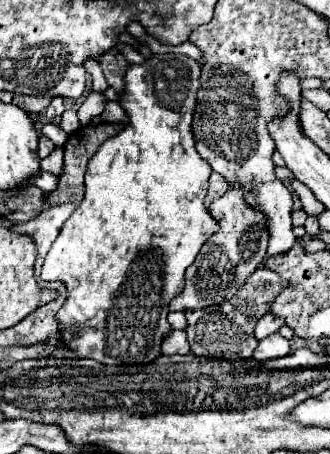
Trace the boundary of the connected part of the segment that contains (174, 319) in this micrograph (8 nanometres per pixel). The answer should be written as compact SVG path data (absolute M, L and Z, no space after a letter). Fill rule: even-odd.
M184 311L169 312L167 320L173 329L184 330L188 325Z

